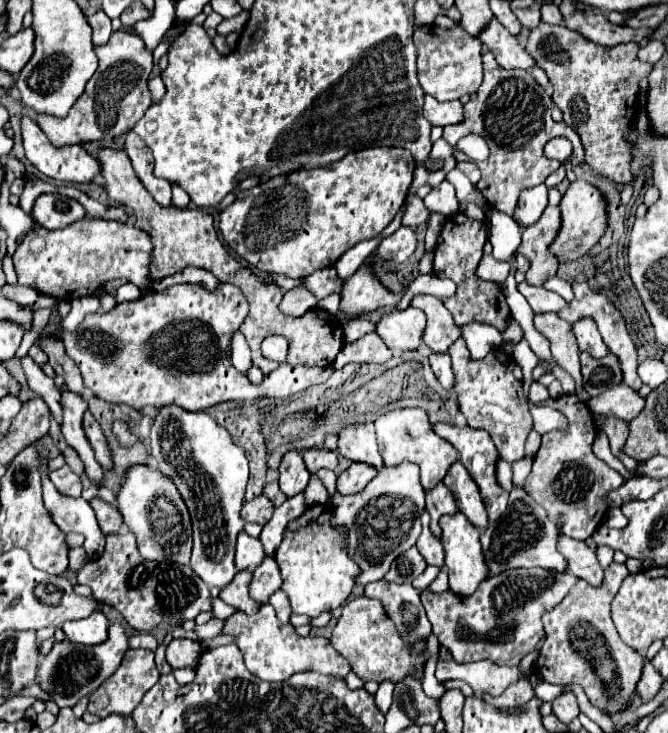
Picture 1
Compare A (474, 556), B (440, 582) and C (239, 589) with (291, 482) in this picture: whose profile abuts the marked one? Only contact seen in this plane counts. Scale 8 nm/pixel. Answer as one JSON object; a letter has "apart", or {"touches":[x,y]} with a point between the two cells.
{"A":"apart","B":"apart","C":"apart"}

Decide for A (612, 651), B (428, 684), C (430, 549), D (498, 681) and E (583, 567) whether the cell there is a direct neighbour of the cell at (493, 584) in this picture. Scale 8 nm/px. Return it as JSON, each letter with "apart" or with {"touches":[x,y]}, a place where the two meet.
{"A":{"touches":[555,606]},"B":"apart","C":"apart","D":{"touches":[482,659]},"E":{"touches":[573,573]}}

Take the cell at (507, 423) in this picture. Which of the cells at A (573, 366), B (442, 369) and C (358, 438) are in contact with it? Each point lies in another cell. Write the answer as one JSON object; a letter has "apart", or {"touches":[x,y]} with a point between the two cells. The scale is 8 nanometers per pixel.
{"A":"apart","B":{"touches":[452,370]},"C":"apart"}

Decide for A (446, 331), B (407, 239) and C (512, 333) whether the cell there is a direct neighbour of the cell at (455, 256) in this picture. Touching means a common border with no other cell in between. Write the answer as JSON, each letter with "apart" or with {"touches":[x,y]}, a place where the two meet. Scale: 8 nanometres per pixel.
{"A":{"touches":[451,314]},"B":"apart","C":{"touches":[507,324]}}

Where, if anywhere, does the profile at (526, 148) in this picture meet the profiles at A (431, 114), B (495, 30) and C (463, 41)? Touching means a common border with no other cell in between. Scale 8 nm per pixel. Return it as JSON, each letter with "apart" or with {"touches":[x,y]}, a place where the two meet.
{"A":{"touches":[459,122]},"B":{"touches":[506,68]},"C":{"touches":[482,73]}}

